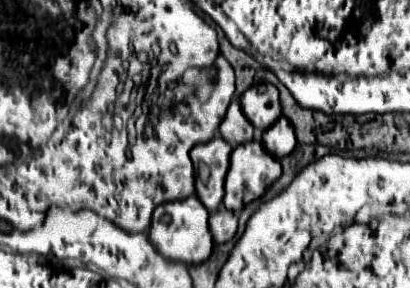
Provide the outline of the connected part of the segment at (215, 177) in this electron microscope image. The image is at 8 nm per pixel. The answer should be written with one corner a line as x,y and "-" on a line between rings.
222,137
200,143
190,151
196,171
196,195
210,213
220,207
224,197
224,177
230,165
230,153
232,147

